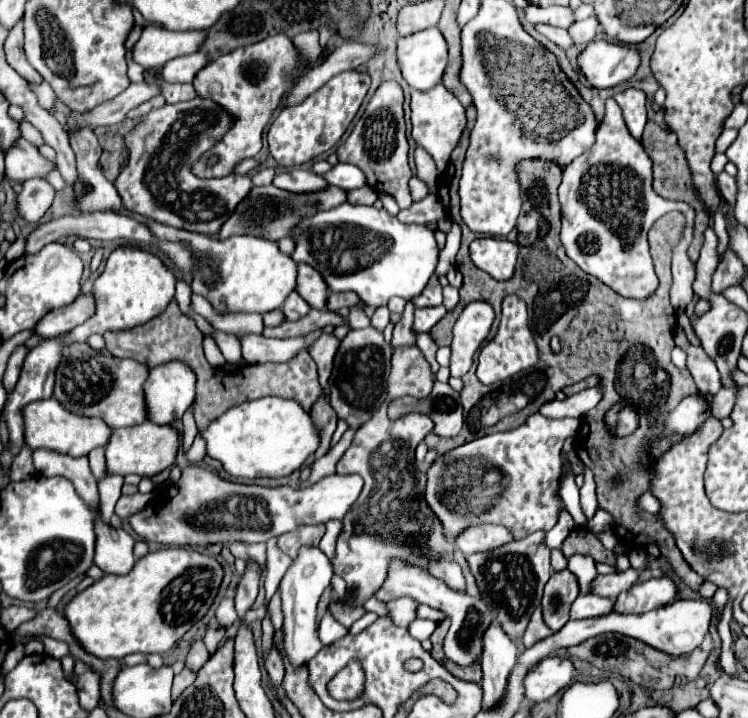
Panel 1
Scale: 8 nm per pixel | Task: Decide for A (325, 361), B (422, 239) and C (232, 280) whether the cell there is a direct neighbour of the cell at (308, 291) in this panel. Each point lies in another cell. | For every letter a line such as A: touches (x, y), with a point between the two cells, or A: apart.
A: apart
B: touches (318, 273)
C: touches (297, 276)

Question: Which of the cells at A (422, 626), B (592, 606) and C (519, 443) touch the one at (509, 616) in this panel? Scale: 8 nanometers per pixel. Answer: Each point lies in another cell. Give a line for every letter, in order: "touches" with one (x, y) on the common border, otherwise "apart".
A: apart
B: apart
C: touches (529, 534)

